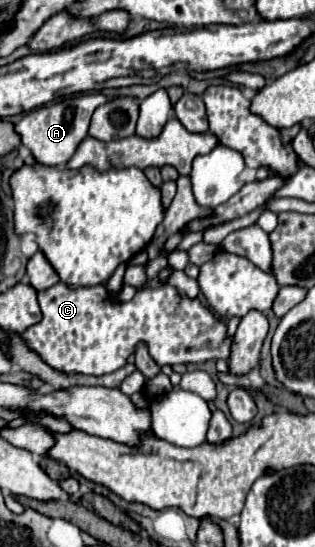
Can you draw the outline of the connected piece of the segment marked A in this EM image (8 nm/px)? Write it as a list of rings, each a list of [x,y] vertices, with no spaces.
[[[84,93],[84,95],[72,95],[64,97],[58,103],[52,103],[50,107],[38,107],[22,117],[20,123],[16,123],[16,133],[22,137],[22,143],[32,151],[38,163],[42,165],[54,165],[64,167],[66,161],[74,155],[80,141],[88,135],[90,117],[96,107],[106,103],[106,97],[100,93]]]

